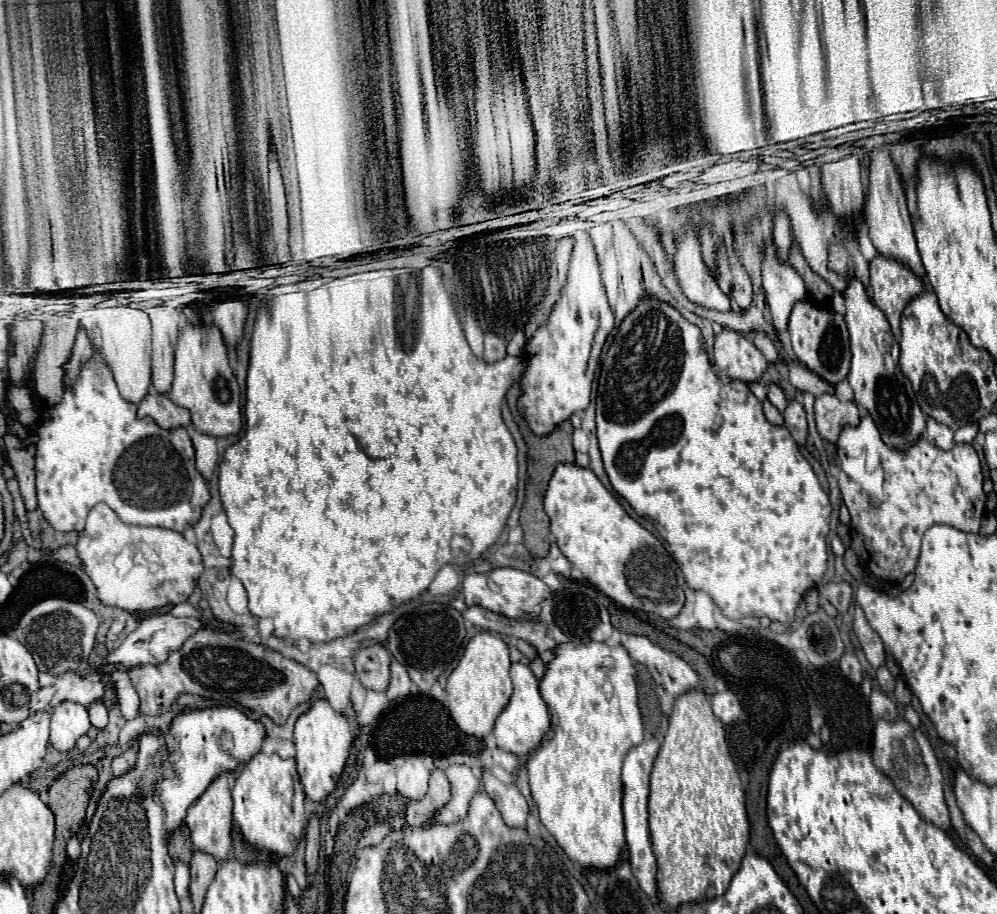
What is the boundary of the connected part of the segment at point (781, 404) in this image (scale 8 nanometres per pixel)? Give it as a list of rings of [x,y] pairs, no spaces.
[[[770,384],[770,386],[768,386],[768,400],[770,400],[780,412],[784,412],[784,408],[786,408],[786,396],[784,396],[784,392],[782,392],[780,386],[776,386],[776,384]]]

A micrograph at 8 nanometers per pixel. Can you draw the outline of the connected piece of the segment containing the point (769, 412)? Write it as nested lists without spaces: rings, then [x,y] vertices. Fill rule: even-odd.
[[[766,400],[764,402],[764,416],[766,416],[766,420],[770,422],[770,424],[782,424],[784,422],[784,416]]]

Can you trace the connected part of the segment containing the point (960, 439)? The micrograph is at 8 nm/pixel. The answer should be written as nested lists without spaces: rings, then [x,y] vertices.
[[[976,422],[966,424],[966,426],[962,426],[962,428],[958,428],[958,430],[954,432],[954,442],[956,442],[956,444],[970,444],[976,434],[978,434],[978,424],[976,424]]]

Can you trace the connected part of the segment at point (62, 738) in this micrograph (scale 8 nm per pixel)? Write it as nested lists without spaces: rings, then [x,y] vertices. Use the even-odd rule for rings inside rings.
[[[60,702],[52,712],[50,744],[58,752],[68,752],[76,746],[76,740],[90,728],[88,710],[74,702]]]

